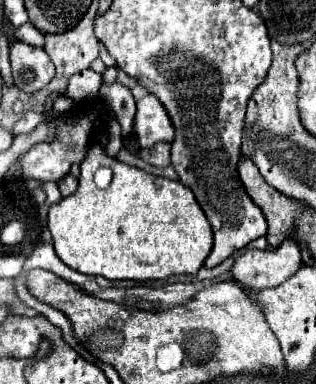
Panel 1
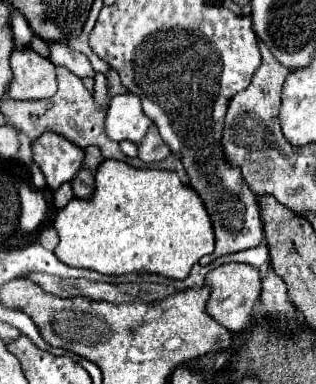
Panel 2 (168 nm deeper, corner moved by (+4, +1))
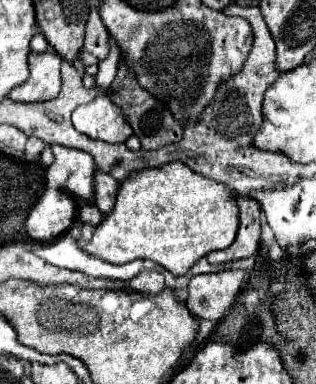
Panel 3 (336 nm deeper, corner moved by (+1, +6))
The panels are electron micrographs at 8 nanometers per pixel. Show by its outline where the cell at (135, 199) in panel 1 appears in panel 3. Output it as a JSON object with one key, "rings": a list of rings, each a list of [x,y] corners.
{"rings":[[[180,160],[170,162],[162,168],[134,170],[120,182],[116,204],[112,212],[106,214],[104,220],[94,228],[92,240],[78,238],[78,246],[84,252],[112,264],[126,264],[132,260],[152,260],[170,270],[174,276],[184,276],[208,252],[222,250],[234,242],[238,230],[238,208],[234,198],[236,194],[232,190],[228,190],[222,184],[214,184],[210,178],[198,176]]]}

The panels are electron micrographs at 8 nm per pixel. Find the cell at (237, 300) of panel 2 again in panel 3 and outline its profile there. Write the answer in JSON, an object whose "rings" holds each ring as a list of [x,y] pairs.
{"rings":[[[222,270],[192,276],[188,284],[190,294],[186,306],[194,316],[218,322],[236,304],[246,284],[248,284],[246,270]]]}

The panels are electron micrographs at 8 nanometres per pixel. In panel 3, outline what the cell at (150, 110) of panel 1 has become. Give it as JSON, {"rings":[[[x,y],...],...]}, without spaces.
{"rings":[[[100,96],[94,102],[78,106],[72,120],[78,132],[104,142],[126,142],[134,134],[132,126],[126,122],[126,116],[108,96]]]}

